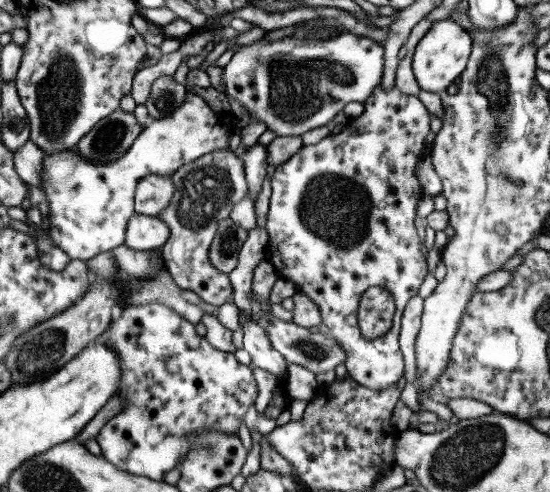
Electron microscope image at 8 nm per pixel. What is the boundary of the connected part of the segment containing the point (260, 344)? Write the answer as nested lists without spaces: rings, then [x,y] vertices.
[[[240,314],[240,327],[242,327],[242,347],[250,355],[250,368],[260,368],[270,375],[282,386],[287,373],[287,362],[282,355],[270,345],[264,327],[260,327],[248,315]]]

